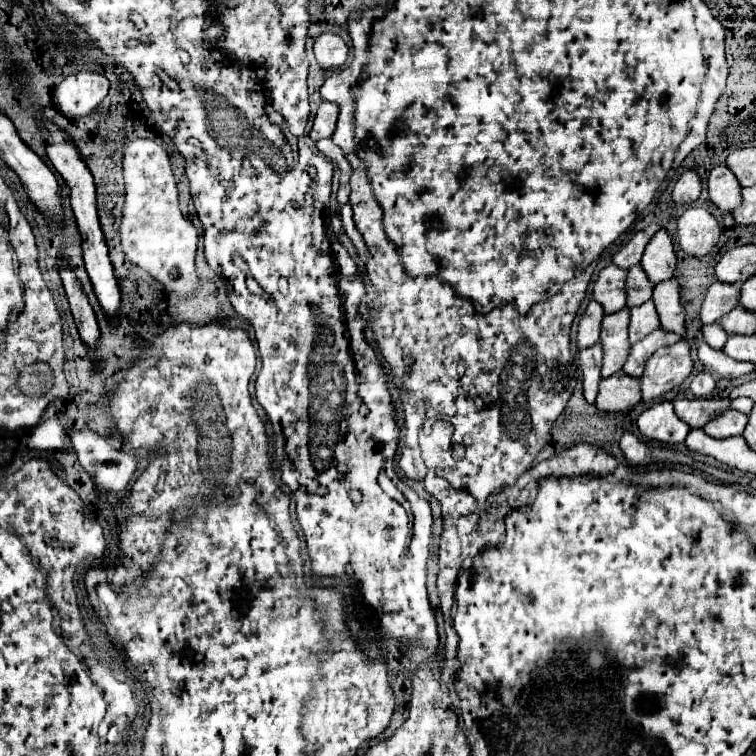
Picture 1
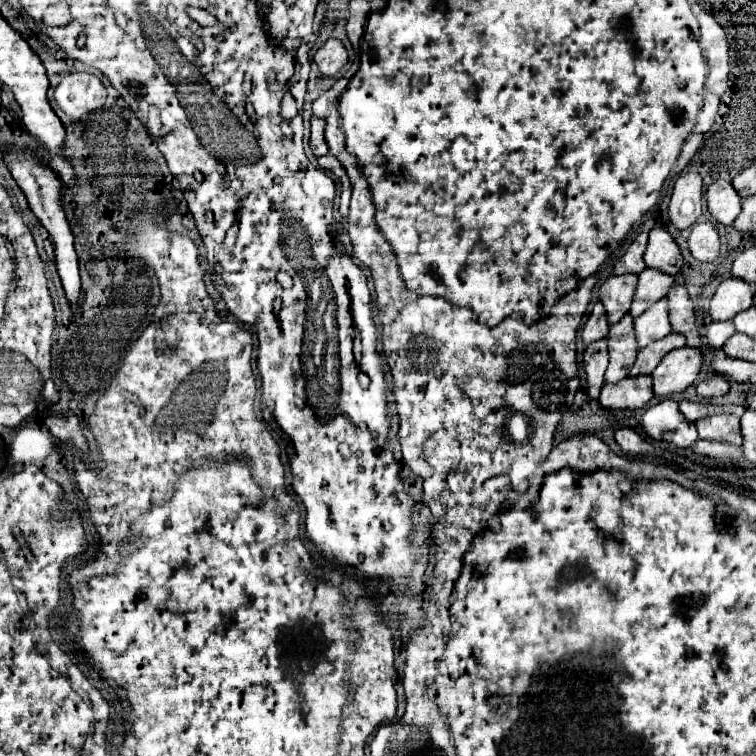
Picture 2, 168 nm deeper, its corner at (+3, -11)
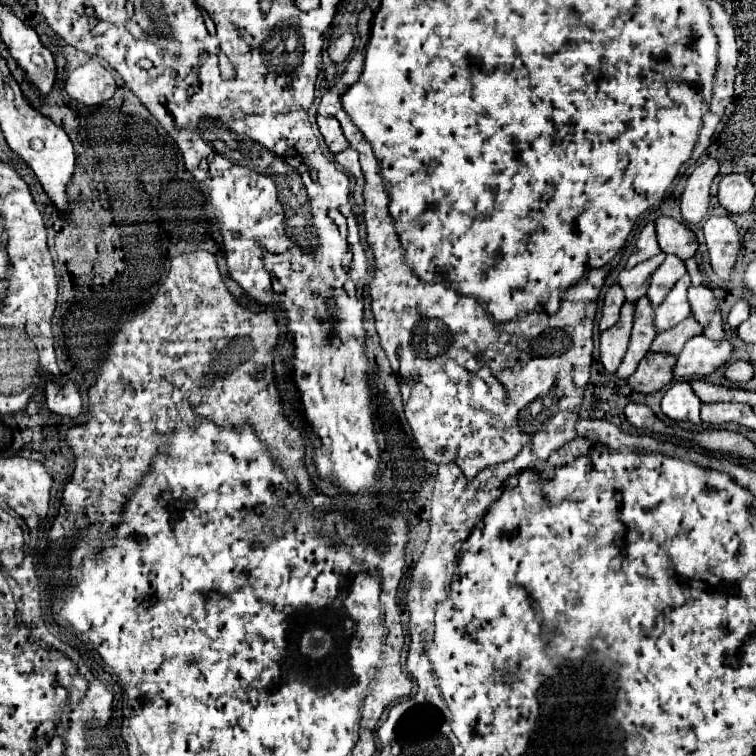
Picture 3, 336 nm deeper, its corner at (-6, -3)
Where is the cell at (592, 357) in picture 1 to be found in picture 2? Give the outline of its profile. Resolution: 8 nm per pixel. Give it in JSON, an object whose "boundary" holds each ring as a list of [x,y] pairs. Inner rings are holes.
{"boundary":[[[596,340],[586,346],[584,350],[584,368],[586,368],[586,382],[588,382],[588,394],[592,398],[600,396],[600,388],[604,384],[604,372],[608,366],[608,340]]]}

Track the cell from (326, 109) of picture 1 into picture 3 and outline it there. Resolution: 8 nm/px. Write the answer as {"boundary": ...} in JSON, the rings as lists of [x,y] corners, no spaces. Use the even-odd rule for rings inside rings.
{"boundary":[[[317,116],[317,126],[319,126],[319,130],[321,130],[323,138],[325,138],[325,144],[329,146],[331,152],[337,154],[337,152],[349,148],[349,142],[347,142],[347,138],[343,136],[341,126],[339,126],[339,122],[337,122],[335,118]]]}

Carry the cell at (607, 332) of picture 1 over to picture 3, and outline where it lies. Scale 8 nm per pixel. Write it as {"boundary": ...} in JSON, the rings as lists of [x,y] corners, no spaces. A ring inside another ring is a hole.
{"boundary":[[[647,296],[639,298],[635,302],[635,314],[633,314],[633,330],[631,330],[631,342],[627,348],[627,354],[617,368],[619,378],[627,378],[629,374],[635,372],[639,360],[649,352],[649,346],[655,338],[655,328],[653,328],[653,306]]]}

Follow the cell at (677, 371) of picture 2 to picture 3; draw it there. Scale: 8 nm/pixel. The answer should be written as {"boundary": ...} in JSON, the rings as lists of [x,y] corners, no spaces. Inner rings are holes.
{"boundary":[[[703,334],[693,336],[677,356],[673,376],[675,380],[703,378],[717,370],[731,358],[733,346],[727,340],[709,340]]]}

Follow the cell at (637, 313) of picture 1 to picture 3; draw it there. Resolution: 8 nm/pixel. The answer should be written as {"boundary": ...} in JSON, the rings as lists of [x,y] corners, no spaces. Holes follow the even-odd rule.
{"boundary":[[[685,274],[681,280],[677,280],[677,284],[667,294],[667,298],[659,306],[655,306],[653,324],[655,324],[657,332],[677,326],[679,322],[683,322],[691,314],[691,308],[687,302],[689,284],[691,284],[689,274]]]}

